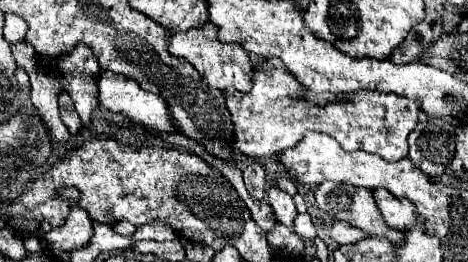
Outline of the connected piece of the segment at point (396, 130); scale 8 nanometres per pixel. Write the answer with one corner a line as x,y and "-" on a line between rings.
279,58
257,60
253,72
253,90
237,92
225,90
227,108
233,114
235,140
233,148
251,158
273,156
297,146
305,132
321,132
339,140
345,150
365,150
389,162
407,156
407,136
417,126
421,104
417,100
399,98
395,94
381,94
373,90
351,92
347,100
315,104
303,98
305,86
293,78

